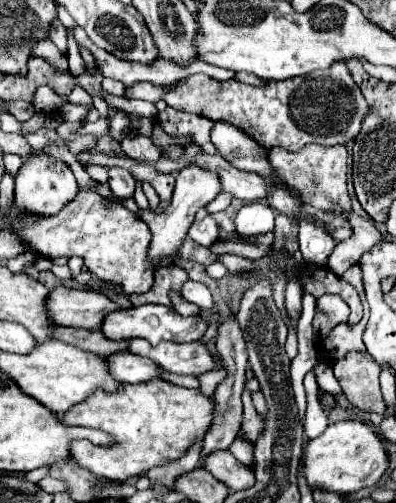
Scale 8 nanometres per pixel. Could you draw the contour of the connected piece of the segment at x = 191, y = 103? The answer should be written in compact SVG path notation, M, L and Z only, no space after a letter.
M336 61L330 69L322 73L310 73L306 77L290 77L286 81L268 81L268 85L246 85L234 79L216 81L204 73L186 77L174 83L174 91L164 93L162 87L156 87L146 81L130 85L124 91L126 99L146 99L156 103L164 99L170 107L178 111L188 111L204 115L212 121L228 121L240 127L246 135L258 141L262 147L282 147L288 151L298 151L308 143L318 145L346 145L352 141L358 131L364 115L368 113L368 103L354 83L344 61Z

